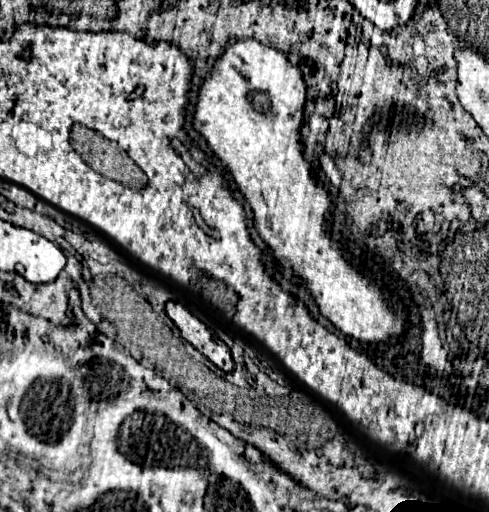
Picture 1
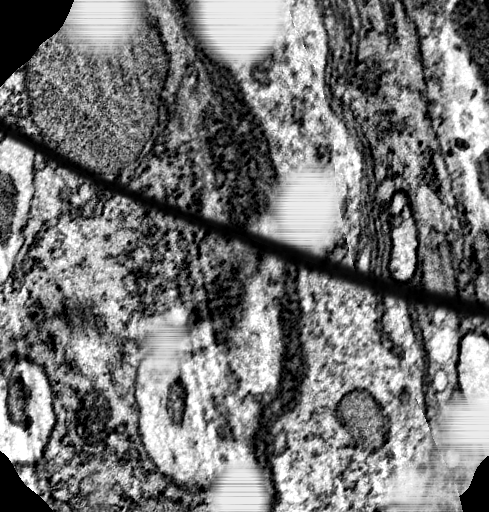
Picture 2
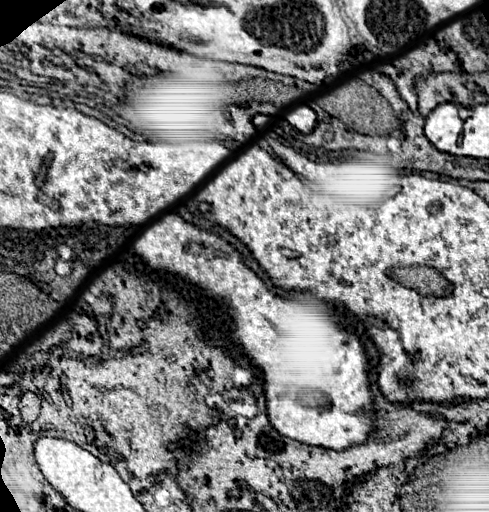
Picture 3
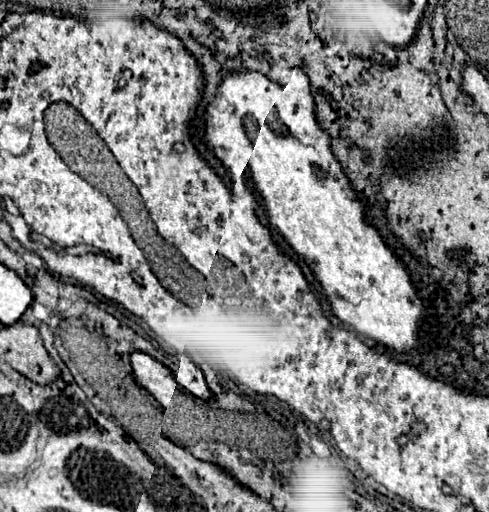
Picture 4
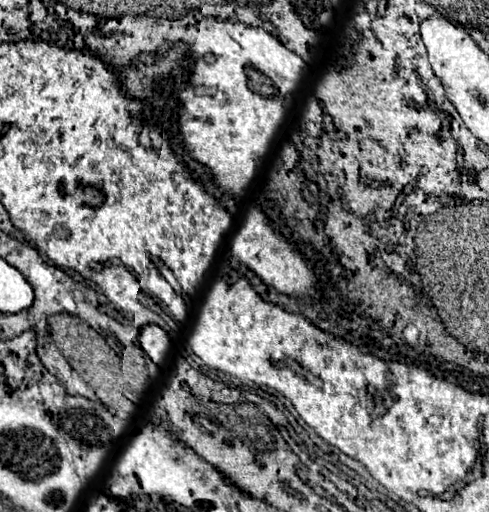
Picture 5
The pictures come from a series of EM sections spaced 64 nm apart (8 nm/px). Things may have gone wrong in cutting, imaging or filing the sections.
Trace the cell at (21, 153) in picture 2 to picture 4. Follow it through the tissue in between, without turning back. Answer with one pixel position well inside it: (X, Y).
(474, 84)

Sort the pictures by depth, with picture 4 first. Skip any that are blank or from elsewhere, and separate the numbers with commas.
4, 1, 3, 5, 2

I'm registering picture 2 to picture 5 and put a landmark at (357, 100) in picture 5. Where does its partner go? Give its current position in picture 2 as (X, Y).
(98, 257)

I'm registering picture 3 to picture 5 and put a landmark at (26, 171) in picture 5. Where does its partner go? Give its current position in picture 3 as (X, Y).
(488, 248)

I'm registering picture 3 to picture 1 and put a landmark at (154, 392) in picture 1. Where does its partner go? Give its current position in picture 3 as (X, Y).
(310, 67)

